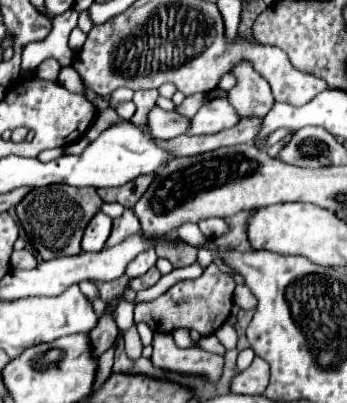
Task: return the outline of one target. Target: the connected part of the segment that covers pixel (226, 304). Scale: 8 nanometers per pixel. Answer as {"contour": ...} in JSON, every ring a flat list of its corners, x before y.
{"contour":[[210,265,202,273,202,277,178,281,160,297,136,303,134,321,146,323,154,333,172,333,174,329,188,329,188,331,194,329,200,335,212,335,218,327,222,327,222,323,230,315,234,285,236,283,232,275,224,275,218,271,216,265]]}

